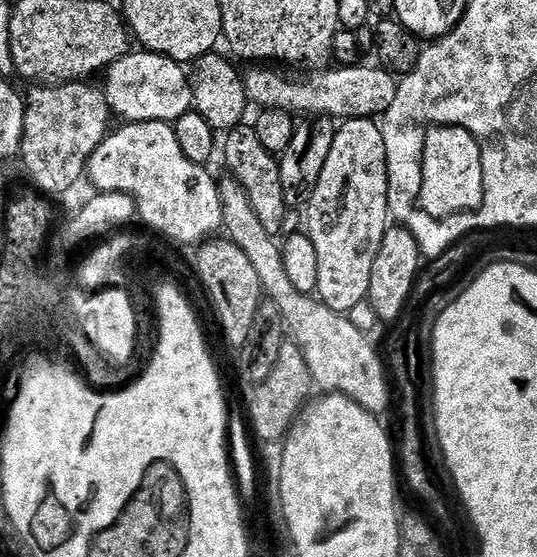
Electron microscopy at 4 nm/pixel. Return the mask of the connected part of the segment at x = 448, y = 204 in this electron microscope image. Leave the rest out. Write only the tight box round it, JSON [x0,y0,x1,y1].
[416,130,486,219]

